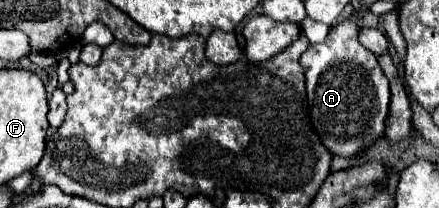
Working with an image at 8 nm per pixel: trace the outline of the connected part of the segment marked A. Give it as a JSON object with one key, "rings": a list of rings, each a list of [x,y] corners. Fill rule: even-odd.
{"rings":[[[355,19],[341,21],[339,25],[329,29],[329,35],[323,43],[311,45],[301,55],[301,65],[305,69],[305,79],[307,79],[307,99],[309,99],[311,121],[323,145],[333,155],[343,155],[343,157],[353,157],[363,147],[371,147],[383,135],[385,119],[389,115],[389,99],[391,99],[389,81],[383,77],[377,57],[357,41],[357,35],[359,35],[359,25],[355,23]]]}

